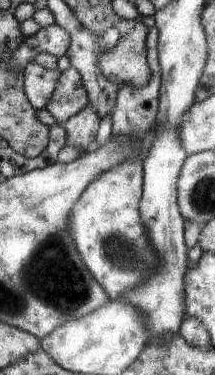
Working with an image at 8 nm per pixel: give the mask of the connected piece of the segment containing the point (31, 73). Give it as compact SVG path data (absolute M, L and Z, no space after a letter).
M31 60L27 63L23 73L27 100L31 106L37 109L44 109L47 101L51 99L51 93L55 90L55 83L61 77L61 71L46 69Z

